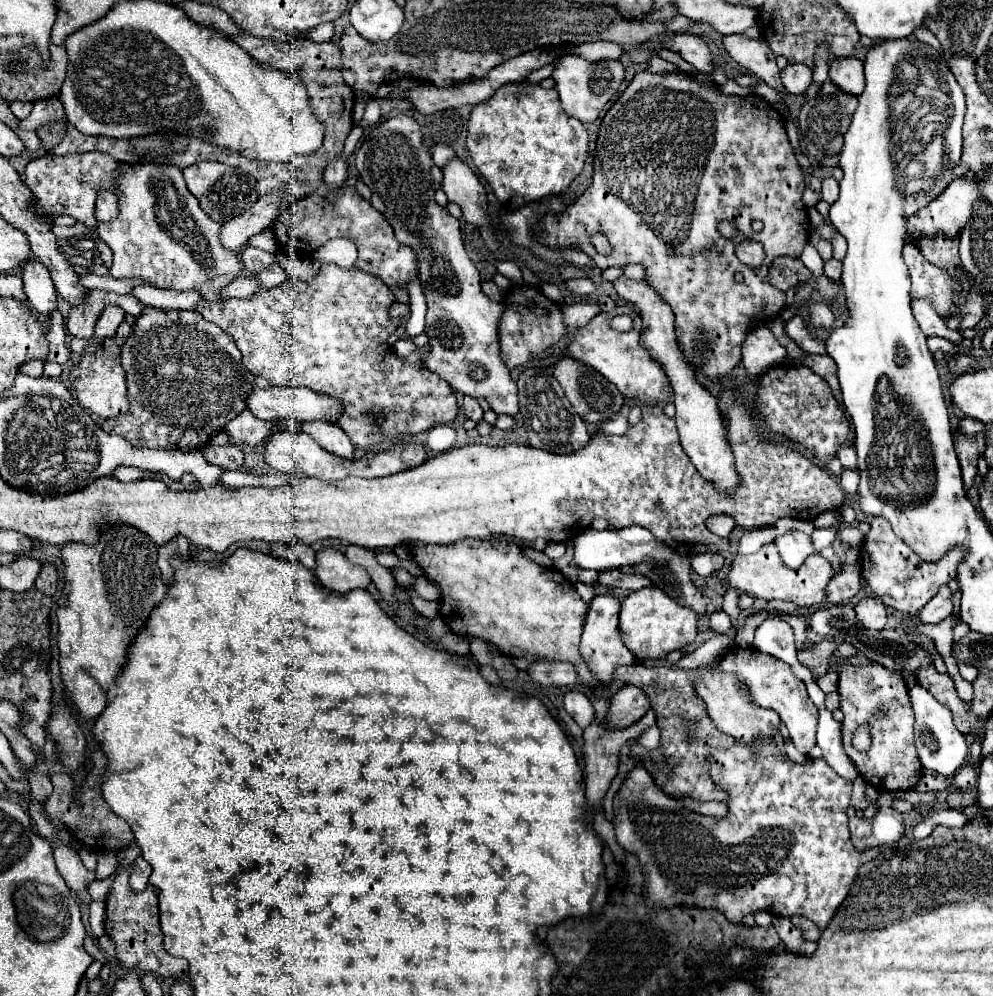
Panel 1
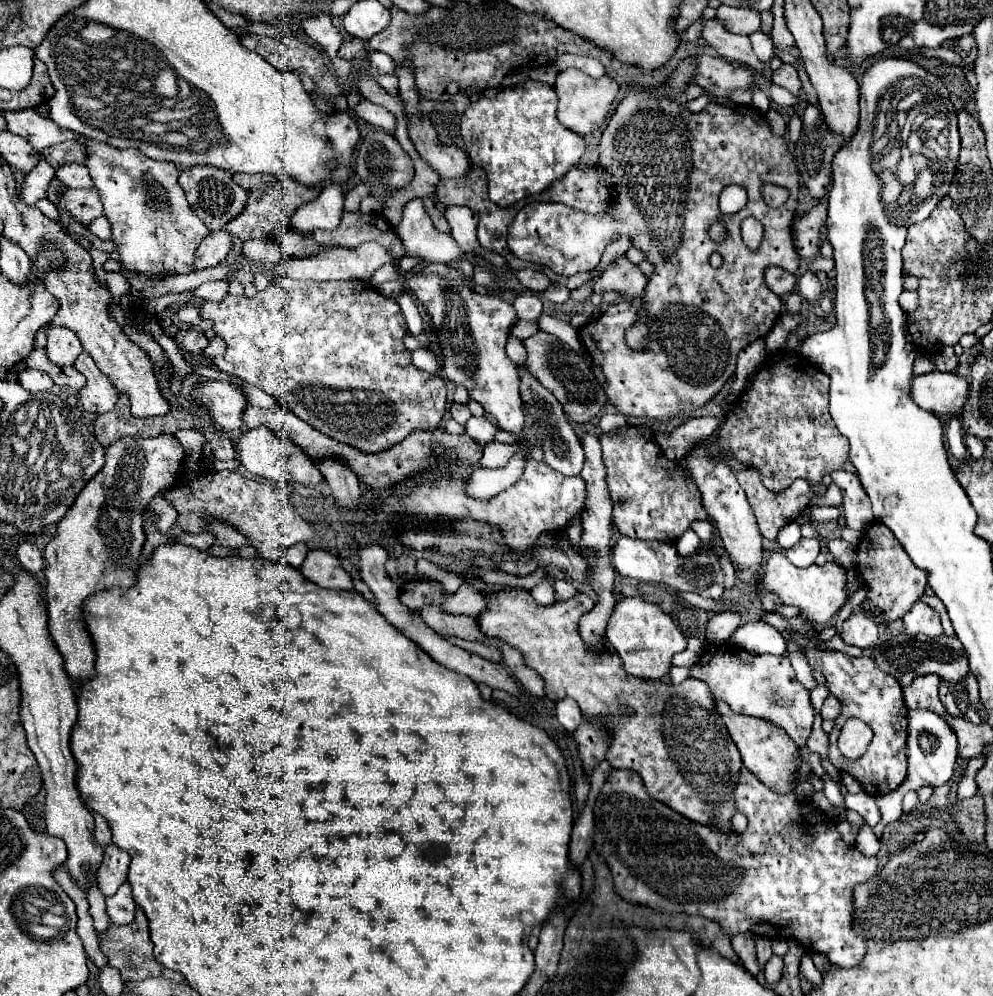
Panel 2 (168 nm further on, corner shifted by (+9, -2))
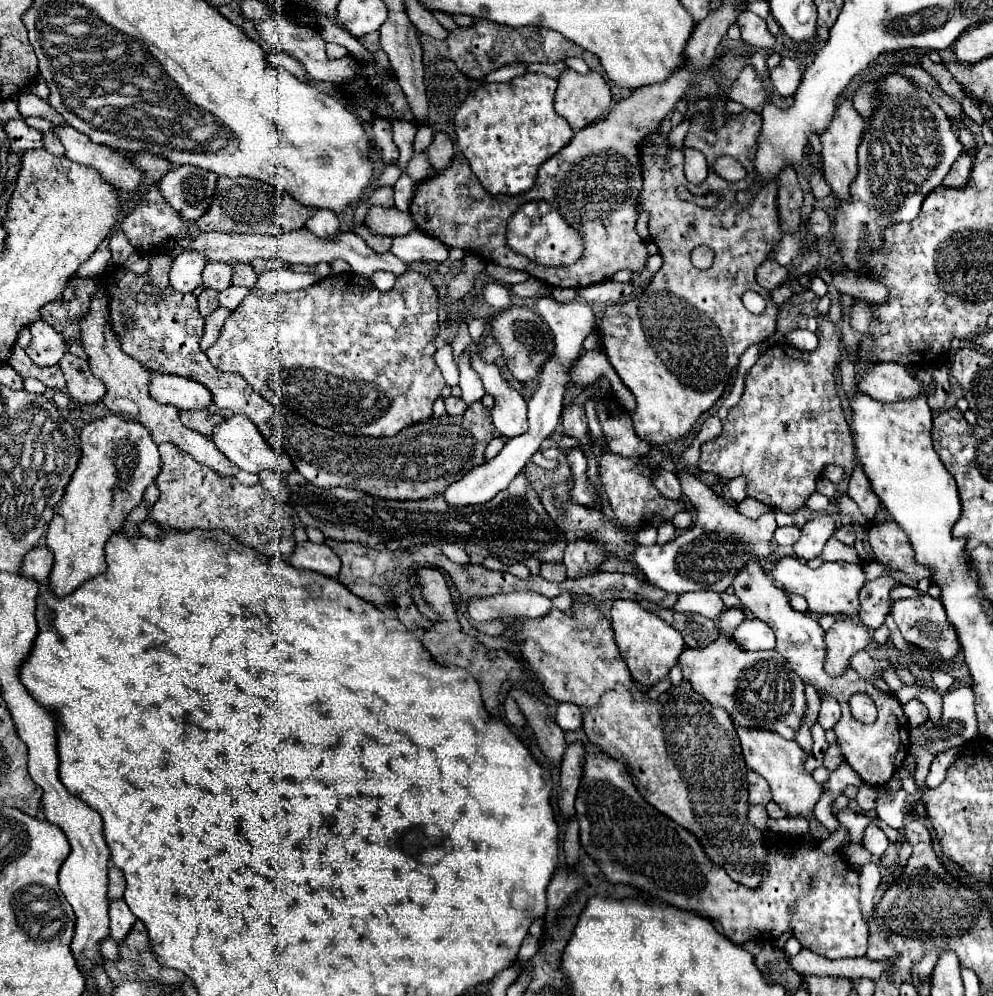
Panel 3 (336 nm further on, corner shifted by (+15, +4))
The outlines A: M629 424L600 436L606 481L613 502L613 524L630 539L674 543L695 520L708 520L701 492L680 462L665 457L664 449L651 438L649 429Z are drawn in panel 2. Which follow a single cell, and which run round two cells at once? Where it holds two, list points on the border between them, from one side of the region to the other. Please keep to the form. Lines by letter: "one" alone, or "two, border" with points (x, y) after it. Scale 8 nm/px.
A: one

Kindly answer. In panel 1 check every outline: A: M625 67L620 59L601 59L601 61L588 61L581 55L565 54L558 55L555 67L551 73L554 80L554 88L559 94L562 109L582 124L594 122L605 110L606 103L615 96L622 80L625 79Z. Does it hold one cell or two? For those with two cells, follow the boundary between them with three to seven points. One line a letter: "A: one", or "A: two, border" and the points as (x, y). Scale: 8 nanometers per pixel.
A: one

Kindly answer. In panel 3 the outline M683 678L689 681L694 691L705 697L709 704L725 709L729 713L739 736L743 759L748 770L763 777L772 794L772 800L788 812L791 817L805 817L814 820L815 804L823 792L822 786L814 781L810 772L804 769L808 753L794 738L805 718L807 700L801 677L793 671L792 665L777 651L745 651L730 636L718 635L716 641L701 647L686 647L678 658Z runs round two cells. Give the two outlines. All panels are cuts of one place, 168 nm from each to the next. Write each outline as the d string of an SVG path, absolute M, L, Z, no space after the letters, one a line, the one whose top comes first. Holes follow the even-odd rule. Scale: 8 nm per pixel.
M718 635L709 645L684 648L677 664L694 691L725 709L734 724L766 729L787 740L797 736L807 705L804 681L777 651L745 651L730 636Z
M736 724L734 727L737 736L739 736L743 759L748 770L755 771L767 781L772 800L786 810L788 816L805 817L809 821L814 820L813 811L823 788L814 781L811 773L804 769L808 753L797 744L797 741L787 740L769 730L745 728Z

